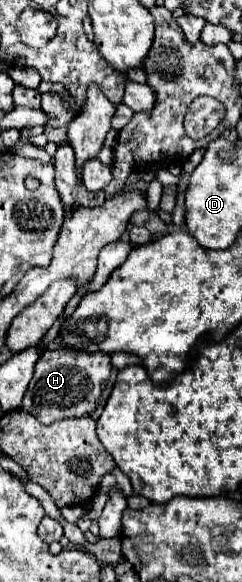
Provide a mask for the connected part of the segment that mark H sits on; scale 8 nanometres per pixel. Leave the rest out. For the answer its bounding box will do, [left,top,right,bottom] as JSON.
[23,348,111,424]

